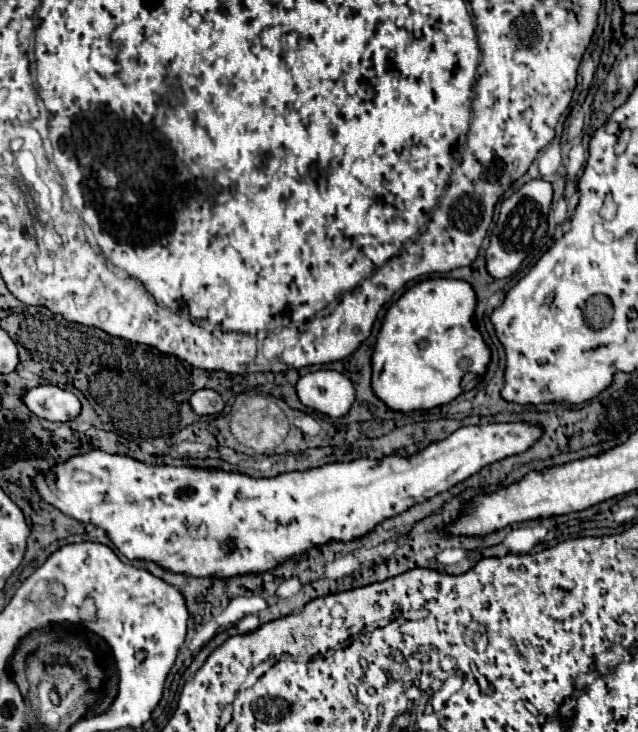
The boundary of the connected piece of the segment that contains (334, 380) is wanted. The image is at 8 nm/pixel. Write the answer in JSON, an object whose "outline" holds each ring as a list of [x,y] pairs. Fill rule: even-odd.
{"outline":[[[317,370],[299,378],[299,400],[327,416],[345,416],[355,402],[355,386],[351,380],[335,370]]]}

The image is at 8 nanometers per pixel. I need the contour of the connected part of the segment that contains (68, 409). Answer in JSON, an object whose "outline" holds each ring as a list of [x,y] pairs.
{"outline":[[[37,386],[27,390],[23,400],[33,414],[51,422],[69,422],[81,412],[79,398],[57,386]]]}

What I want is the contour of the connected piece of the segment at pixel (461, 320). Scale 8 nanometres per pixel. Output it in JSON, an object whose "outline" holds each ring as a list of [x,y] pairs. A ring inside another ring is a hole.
{"outline":[[[427,278],[409,288],[385,314],[377,346],[373,354],[373,390],[393,410],[429,410],[451,402],[465,390],[467,374],[475,376],[475,384],[483,378],[491,360],[491,350],[481,332],[473,326],[477,298],[469,282],[453,278]]]}

